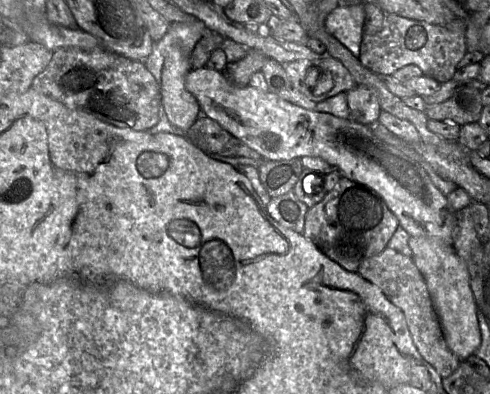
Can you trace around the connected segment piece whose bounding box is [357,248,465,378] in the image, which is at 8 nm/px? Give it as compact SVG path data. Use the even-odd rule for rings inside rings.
M386 248L377 255L365 259L357 273L381 289L386 298L404 314L413 342L420 355L431 364L437 373L446 378L459 366L461 361L449 349L433 307L425 280L409 256Z

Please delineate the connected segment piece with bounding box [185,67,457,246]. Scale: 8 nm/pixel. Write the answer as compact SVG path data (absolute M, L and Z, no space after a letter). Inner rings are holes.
M207 67L188 71L185 87L197 99L201 115L217 121L264 159L319 157L342 176L378 193L410 236L438 239L452 246L457 215L449 208L447 196L433 184L420 164L376 137L370 126L305 109L250 85L237 86L222 72Z

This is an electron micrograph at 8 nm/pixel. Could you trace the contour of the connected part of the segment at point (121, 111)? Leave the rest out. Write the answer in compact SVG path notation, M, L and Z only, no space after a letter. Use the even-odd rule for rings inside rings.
M71 47L55 50L49 64L32 81L31 88L103 122L135 131L147 131L154 127L162 114L160 85L147 70L144 62L131 60L104 47L89 51Z

